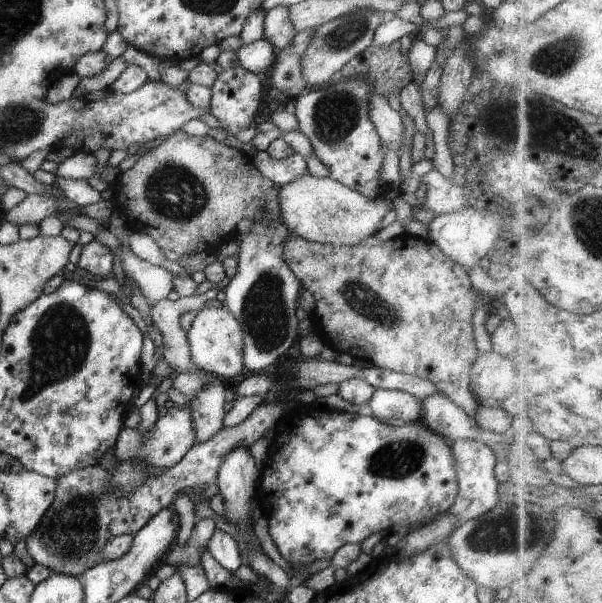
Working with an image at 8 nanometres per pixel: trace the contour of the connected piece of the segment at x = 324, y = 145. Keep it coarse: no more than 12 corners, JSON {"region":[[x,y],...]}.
{"region":[[336,76],[295,97],[299,131],[328,178],[370,201],[384,149],[372,87]]}

